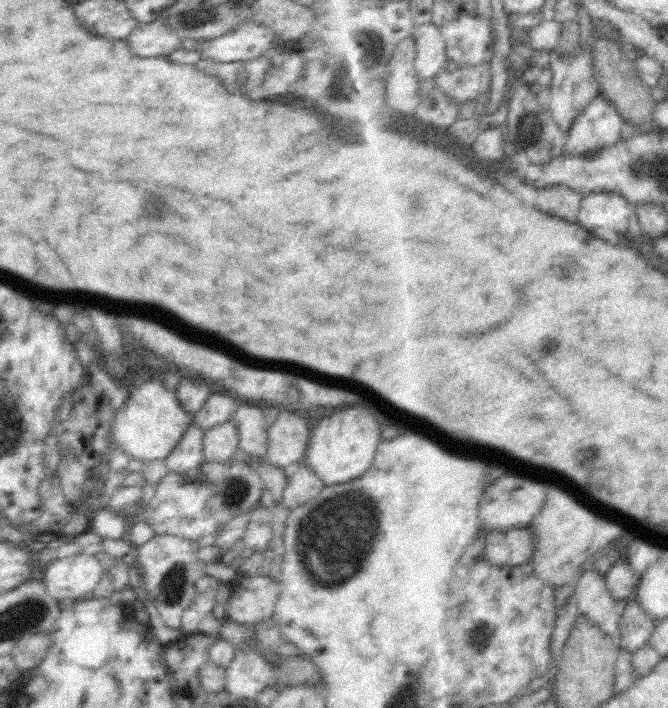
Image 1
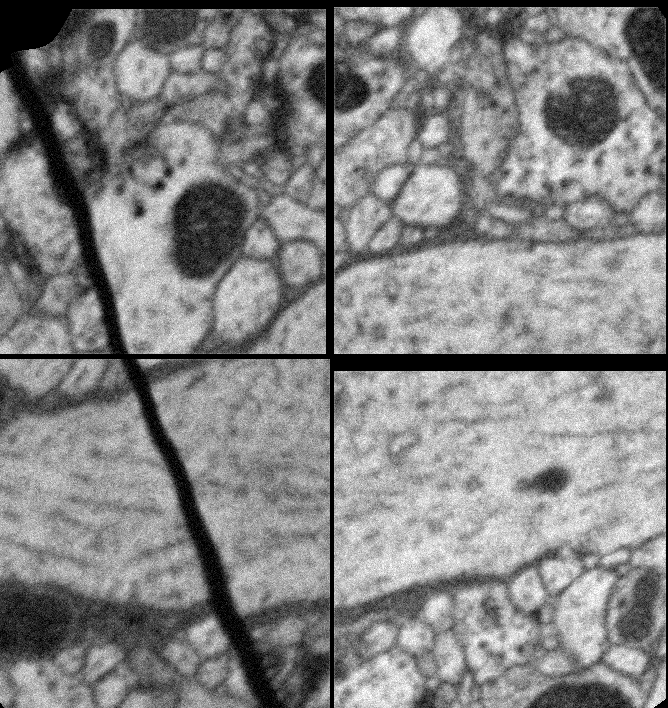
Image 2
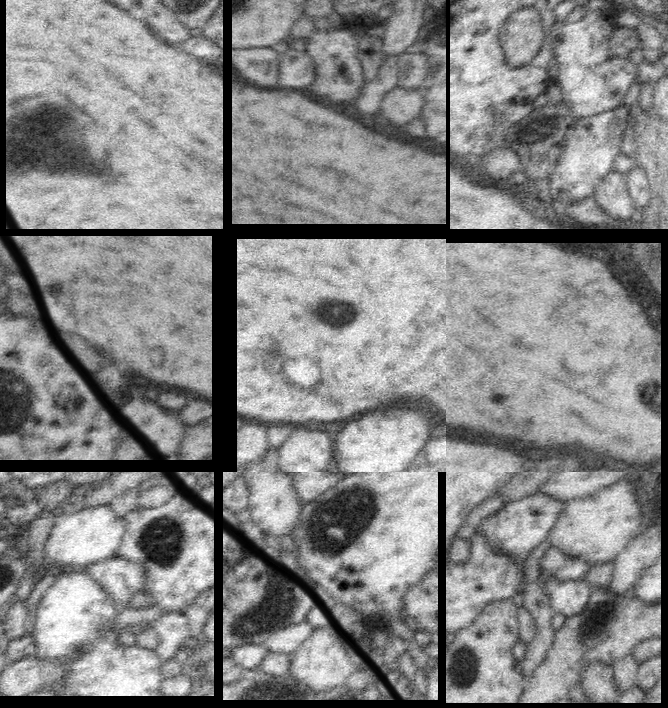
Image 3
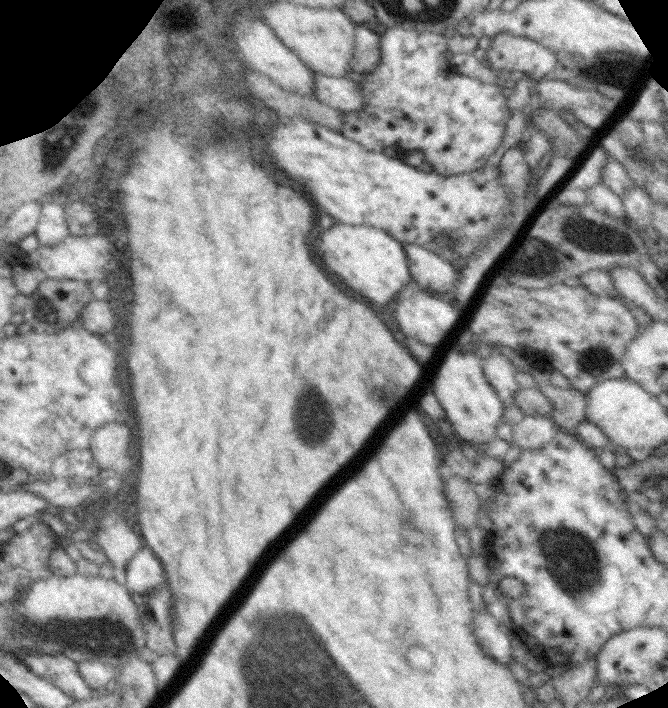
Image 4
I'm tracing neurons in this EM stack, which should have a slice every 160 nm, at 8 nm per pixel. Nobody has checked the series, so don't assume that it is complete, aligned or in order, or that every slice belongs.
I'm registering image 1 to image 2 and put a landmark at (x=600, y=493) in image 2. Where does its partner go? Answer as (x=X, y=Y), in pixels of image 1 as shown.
(x=167, y=122)

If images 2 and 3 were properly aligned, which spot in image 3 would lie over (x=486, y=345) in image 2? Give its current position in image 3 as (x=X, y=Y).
(x=162, y=264)

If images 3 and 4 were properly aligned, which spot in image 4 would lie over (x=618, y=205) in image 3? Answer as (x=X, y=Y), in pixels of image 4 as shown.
(x=60, y=213)

